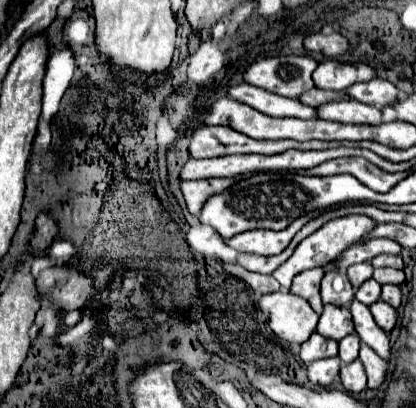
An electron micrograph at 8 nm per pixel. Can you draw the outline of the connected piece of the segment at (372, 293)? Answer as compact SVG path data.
M371 278L371 280L367 280L367 282L363 282L363 284L361 284L361 288L357 290L355 298L357 298L359 302L363 302L365 306L375 304L375 302L381 298L381 284L379 284L379 282L375 282L373 278Z

